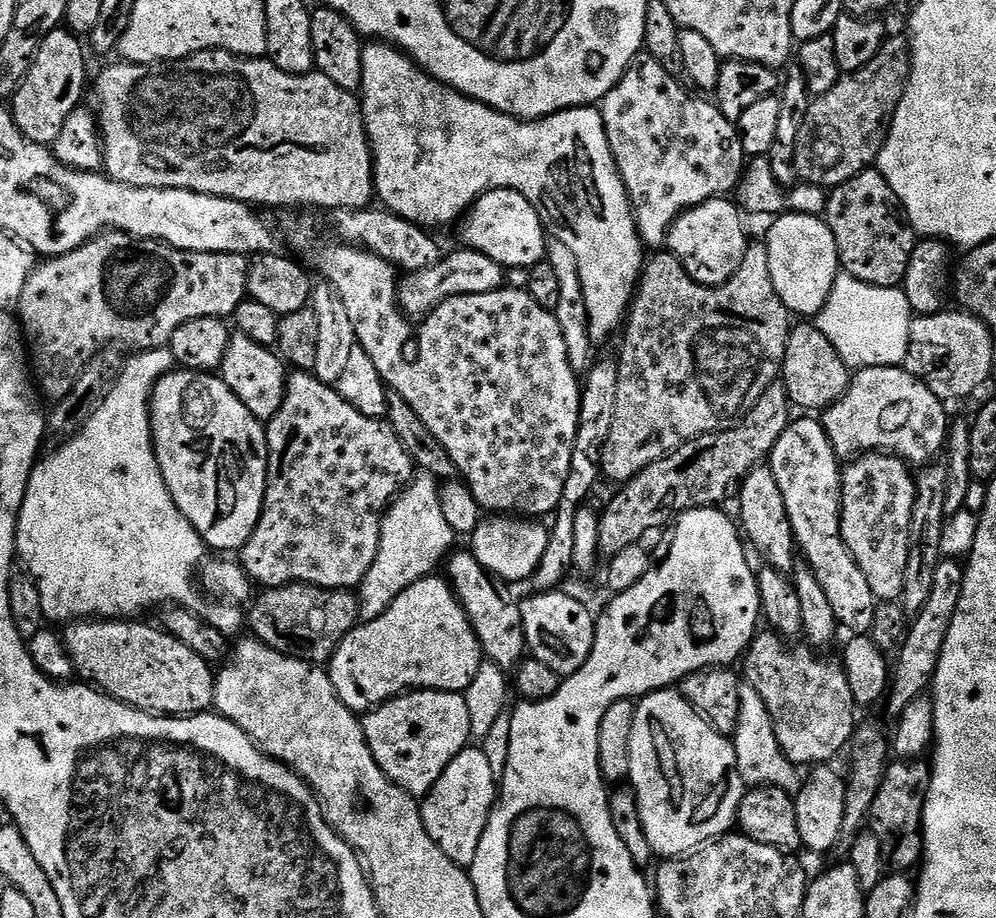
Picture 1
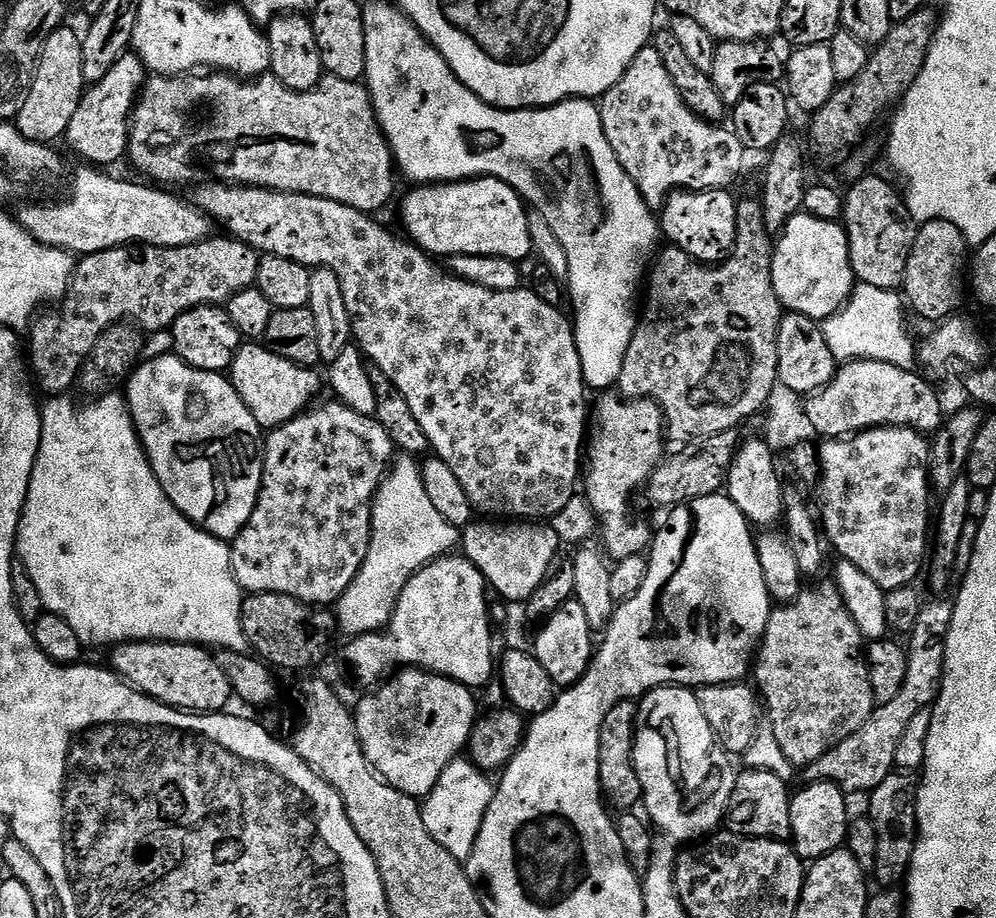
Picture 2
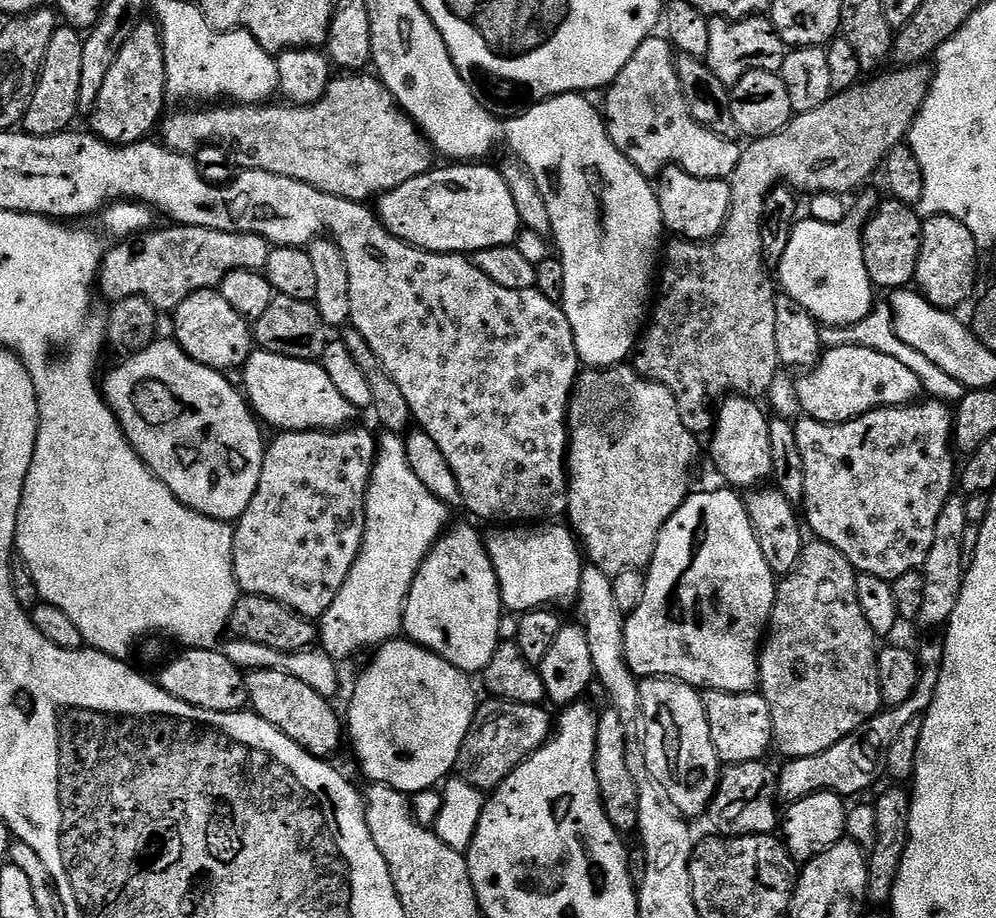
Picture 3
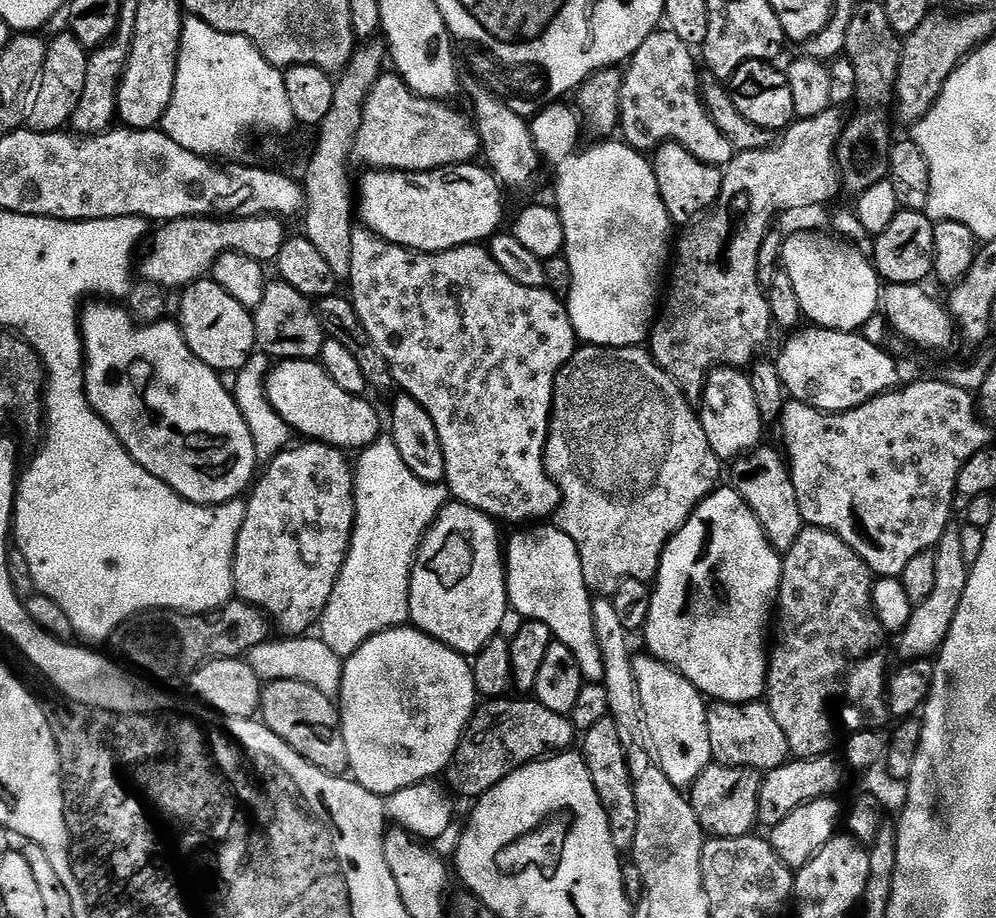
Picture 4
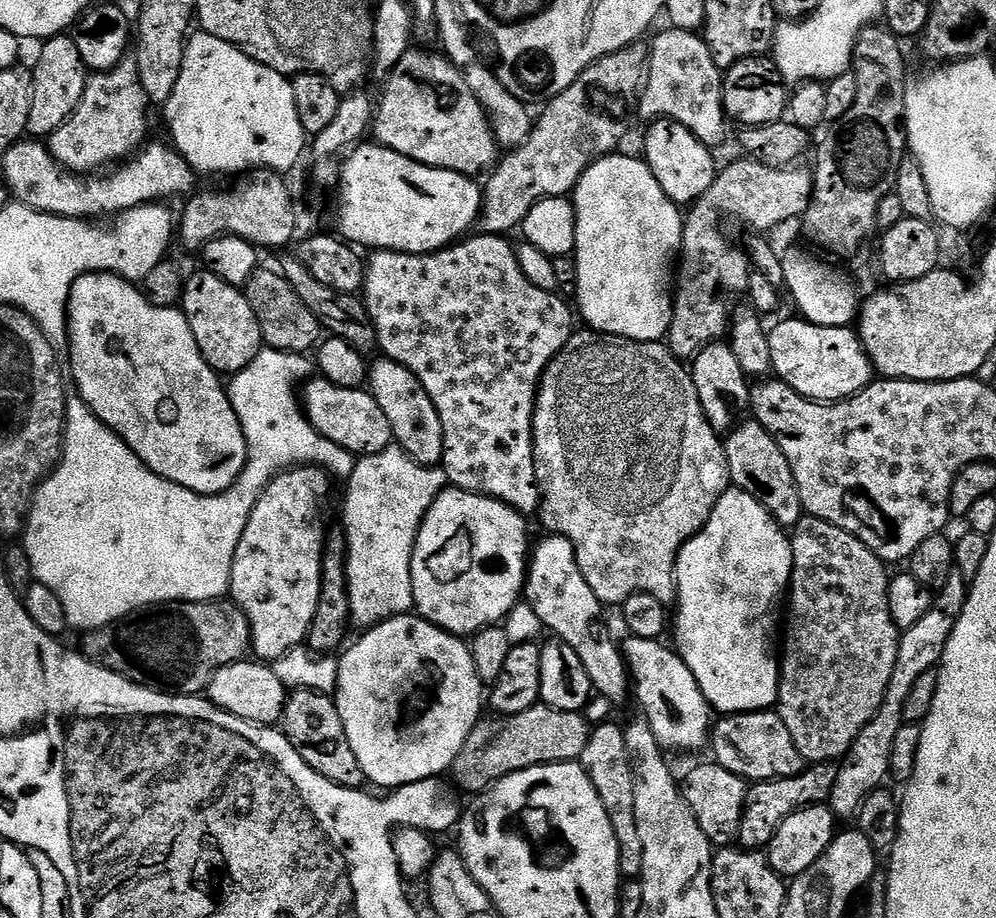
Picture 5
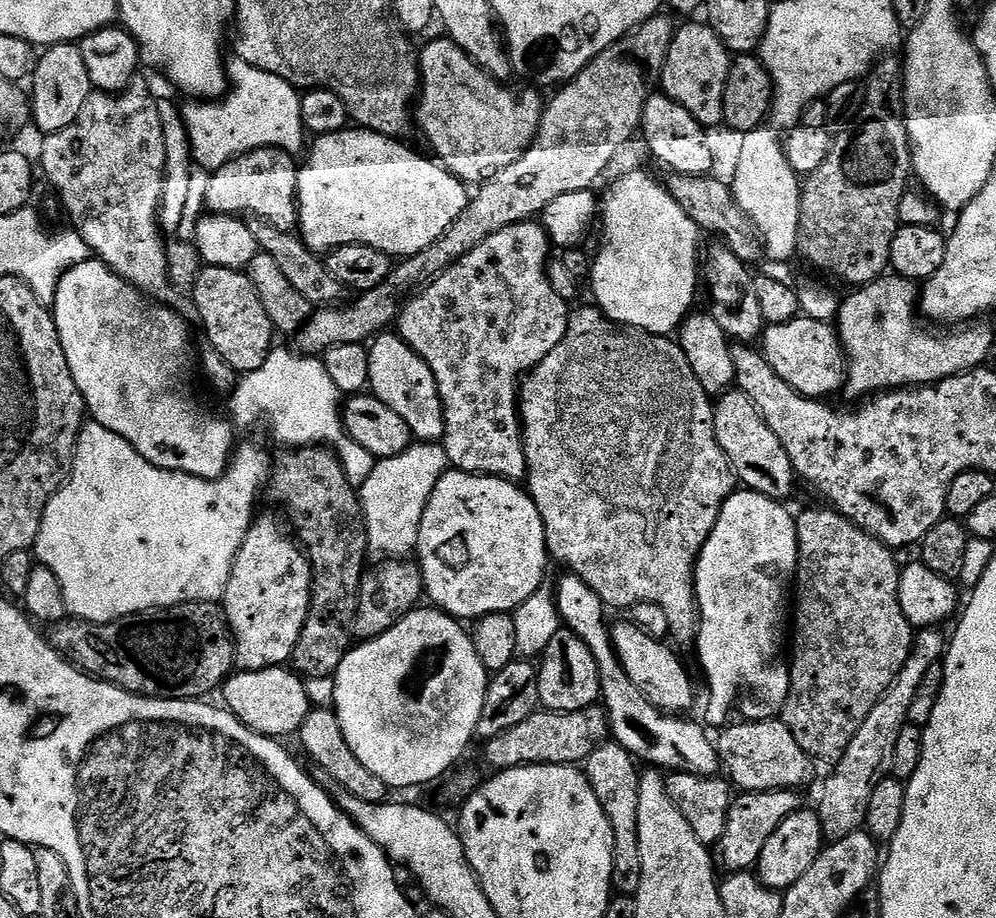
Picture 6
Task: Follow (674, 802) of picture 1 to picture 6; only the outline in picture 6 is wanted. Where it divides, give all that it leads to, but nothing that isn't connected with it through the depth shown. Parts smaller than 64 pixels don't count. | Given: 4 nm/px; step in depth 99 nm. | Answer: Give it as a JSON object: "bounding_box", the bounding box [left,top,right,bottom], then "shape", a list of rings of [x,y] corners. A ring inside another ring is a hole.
{"bounding_box":[611,622,692,714],"shape":[[[624,622],[611,629],[612,647],[616,650],[616,657],[626,670],[630,682],[642,690],[642,694],[655,708],[669,714],[687,713],[692,704],[692,680],[684,669],[684,664],[667,648],[667,643],[650,638],[650,634],[642,634],[638,626]]]}

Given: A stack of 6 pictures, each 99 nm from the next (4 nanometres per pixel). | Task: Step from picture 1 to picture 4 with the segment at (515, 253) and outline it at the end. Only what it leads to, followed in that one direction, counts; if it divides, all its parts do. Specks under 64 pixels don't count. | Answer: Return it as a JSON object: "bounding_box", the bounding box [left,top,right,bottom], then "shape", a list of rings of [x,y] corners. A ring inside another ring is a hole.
{"bounding_box":[358,162,504,252],"shape":[[[476,162],[454,164],[451,168],[436,168],[433,172],[381,172],[368,170],[364,181],[358,184],[358,216],[364,219],[363,227],[375,232],[383,240],[414,252],[445,252],[463,244],[480,244],[491,241],[501,231],[500,219],[504,216],[504,200],[500,197],[501,185],[487,167]]]}

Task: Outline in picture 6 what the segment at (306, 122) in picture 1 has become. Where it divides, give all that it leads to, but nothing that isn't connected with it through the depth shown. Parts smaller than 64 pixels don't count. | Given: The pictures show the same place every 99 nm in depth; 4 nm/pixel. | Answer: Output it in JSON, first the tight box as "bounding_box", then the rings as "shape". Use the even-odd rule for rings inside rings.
{"bounding_box":[414,38,541,186],"shape":[[[447,38],[430,41],[425,48],[419,49],[418,55],[420,90],[414,108],[414,120],[418,128],[424,131],[429,146],[436,151],[435,159],[468,186],[479,186],[489,174],[518,162],[540,129],[541,93],[511,92],[507,83],[488,76],[453,40]]]}

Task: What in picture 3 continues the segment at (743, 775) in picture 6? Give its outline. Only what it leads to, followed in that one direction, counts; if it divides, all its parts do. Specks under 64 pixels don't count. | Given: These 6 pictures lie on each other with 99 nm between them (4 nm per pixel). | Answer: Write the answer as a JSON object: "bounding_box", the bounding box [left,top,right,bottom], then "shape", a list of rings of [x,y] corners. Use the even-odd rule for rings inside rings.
{"bounding_box":[703,691,773,764],"shape":[[[759,691],[751,692],[713,692],[703,693],[706,722],[710,726],[710,742],[714,742],[714,750],[718,758],[725,764],[741,764],[764,760],[768,747],[773,747],[772,719],[770,706],[766,706],[766,698]]]}

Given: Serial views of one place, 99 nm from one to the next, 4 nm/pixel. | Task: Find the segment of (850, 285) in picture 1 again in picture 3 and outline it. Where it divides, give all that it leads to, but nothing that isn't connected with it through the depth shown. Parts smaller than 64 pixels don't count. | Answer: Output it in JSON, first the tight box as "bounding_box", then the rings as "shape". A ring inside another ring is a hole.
{"bounding_box":[820,303,966,406],"shape":[[[877,303],[872,312],[866,314],[866,318],[862,318],[862,322],[857,324],[821,327],[820,342],[825,349],[837,348],[843,344],[857,344],[863,348],[878,350],[882,354],[890,354],[894,358],[898,358],[898,362],[902,362],[902,366],[907,366],[909,370],[914,370],[914,374],[918,374],[921,389],[931,399],[942,400],[949,406],[959,404],[966,391],[962,386],[962,382],[958,382],[958,378],[950,378],[950,374],[945,374],[944,371],[938,370],[938,366],[934,366],[934,362],[930,362],[930,358],[925,358],[924,355],[918,354],[918,350],[910,350],[910,346],[906,346],[906,342],[902,342],[902,338],[898,338],[898,334],[892,325],[891,303]]]}

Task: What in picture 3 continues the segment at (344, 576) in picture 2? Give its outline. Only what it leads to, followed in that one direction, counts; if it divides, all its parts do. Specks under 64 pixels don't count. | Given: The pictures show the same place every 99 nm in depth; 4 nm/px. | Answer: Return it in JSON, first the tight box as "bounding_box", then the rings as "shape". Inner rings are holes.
{"bounding_box":[232,427,377,622],"shape":[[[356,427],[334,432],[281,431],[277,435],[280,437],[265,447],[258,490],[235,521],[232,534],[232,569],[241,593],[282,602],[282,606],[313,622],[330,610],[360,553],[366,526],[366,494],[376,461],[377,437]]]}

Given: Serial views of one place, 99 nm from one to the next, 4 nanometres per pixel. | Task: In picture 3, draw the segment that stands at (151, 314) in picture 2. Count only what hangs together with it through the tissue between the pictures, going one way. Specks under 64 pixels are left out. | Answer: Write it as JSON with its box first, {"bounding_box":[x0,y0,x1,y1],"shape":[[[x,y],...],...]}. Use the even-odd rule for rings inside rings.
{"bounding_box":[98,224,272,314],"shape":[[[182,224],[179,226],[168,226],[172,228],[162,228],[158,232],[157,230],[149,230],[135,238],[125,239],[117,248],[109,247],[104,254],[104,261],[100,264],[100,274],[98,277],[98,292],[108,299],[108,302],[115,302],[122,298],[134,298],[135,296],[141,296],[150,302],[161,313],[172,314],[175,313],[177,306],[180,305],[186,298],[190,298],[190,294],[194,294],[198,290],[206,290],[207,288],[219,289],[220,283],[226,278],[226,274],[230,274],[234,270],[250,270],[251,272],[263,272],[266,266],[266,258],[270,258],[272,248],[270,247],[268,240],[261,236],[255,236],[254,234],[246,234],[245,232],[223,232],[222,230],[210,230],[209,228],[203,228],[202,226],[190,226],[189,224]]]}

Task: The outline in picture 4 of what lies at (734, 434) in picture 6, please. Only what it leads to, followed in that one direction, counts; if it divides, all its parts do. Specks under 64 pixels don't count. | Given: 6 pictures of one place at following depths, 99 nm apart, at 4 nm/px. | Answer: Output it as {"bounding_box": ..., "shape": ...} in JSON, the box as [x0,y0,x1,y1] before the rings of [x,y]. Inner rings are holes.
{"bounding_box":[730,446,806,554],"shape":[[[761,446],[738,457],[731,465],[730,484],[743,496],[746,506],[750,506],[773,548],[783,554],[790,550],[790,546],[794,546],[794,542],[798,542],[798,534],[802,534],[806,525],[802,510],[798,510],[798,494],[794,494],[792,473],[788,471],[781,453],[777,449],[776,452],[772,448]]]}

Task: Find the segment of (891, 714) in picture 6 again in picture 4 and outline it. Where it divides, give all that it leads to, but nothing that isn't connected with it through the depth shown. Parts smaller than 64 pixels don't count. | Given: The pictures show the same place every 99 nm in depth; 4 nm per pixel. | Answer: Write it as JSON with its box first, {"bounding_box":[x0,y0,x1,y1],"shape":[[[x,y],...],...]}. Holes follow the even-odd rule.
{"bounding_box":[898,527,970,662],"shape":[[[948,527],[937,542],[934,551],[936,553],[934,590],[931,591],[930,598],[926,598],[926,602],[913,607],[910,622],[906,622],[903,632],[898,636],[901,656],[899,659],[904,662],[932,658],[939,653],[940,647],[944,645],[950,634],[950,626],[954,622],[954,617],[958,615],[962,594],[966,594],[970,565],[966,562],[966,558],[962,558],[960,528]]]}

